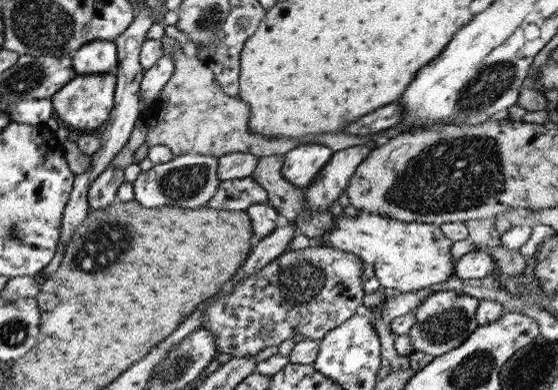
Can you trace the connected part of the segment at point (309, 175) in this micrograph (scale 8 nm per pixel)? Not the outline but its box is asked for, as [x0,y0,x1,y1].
[282,144,334,190]

